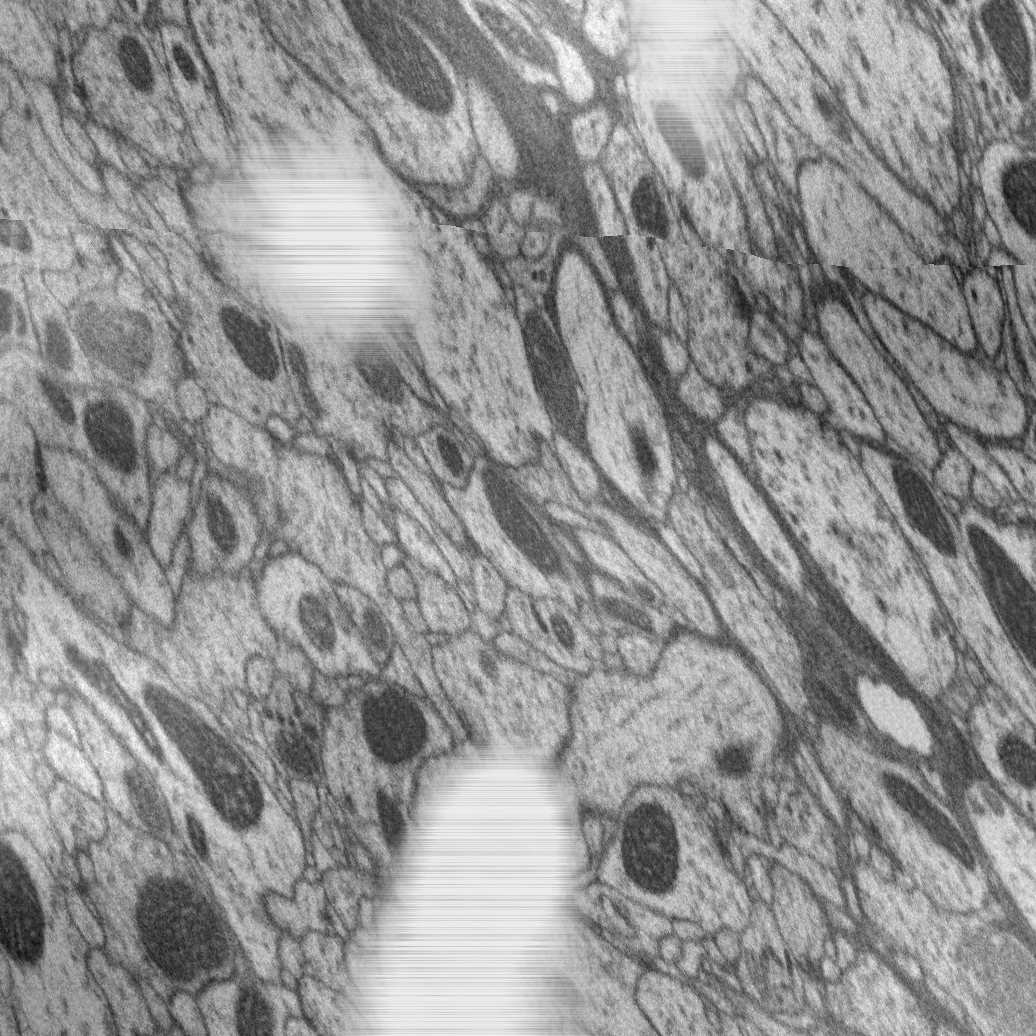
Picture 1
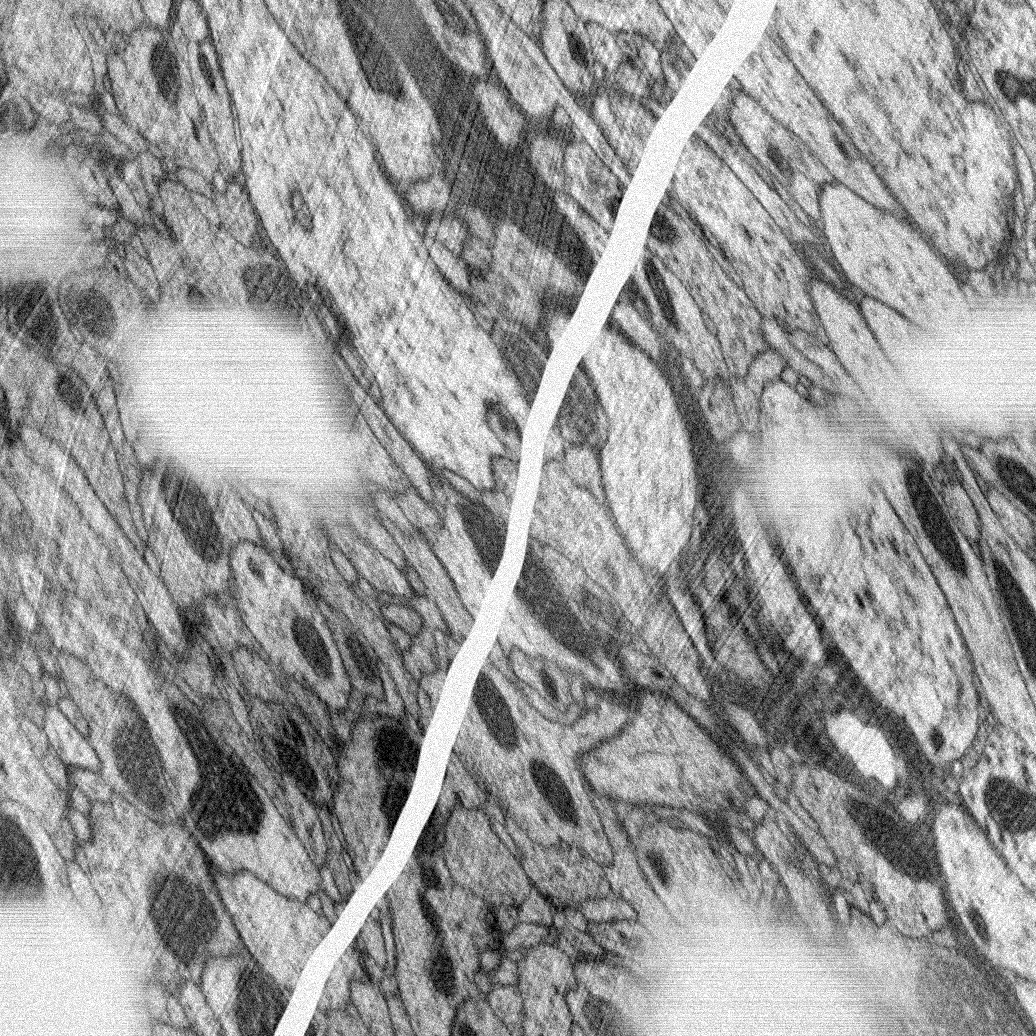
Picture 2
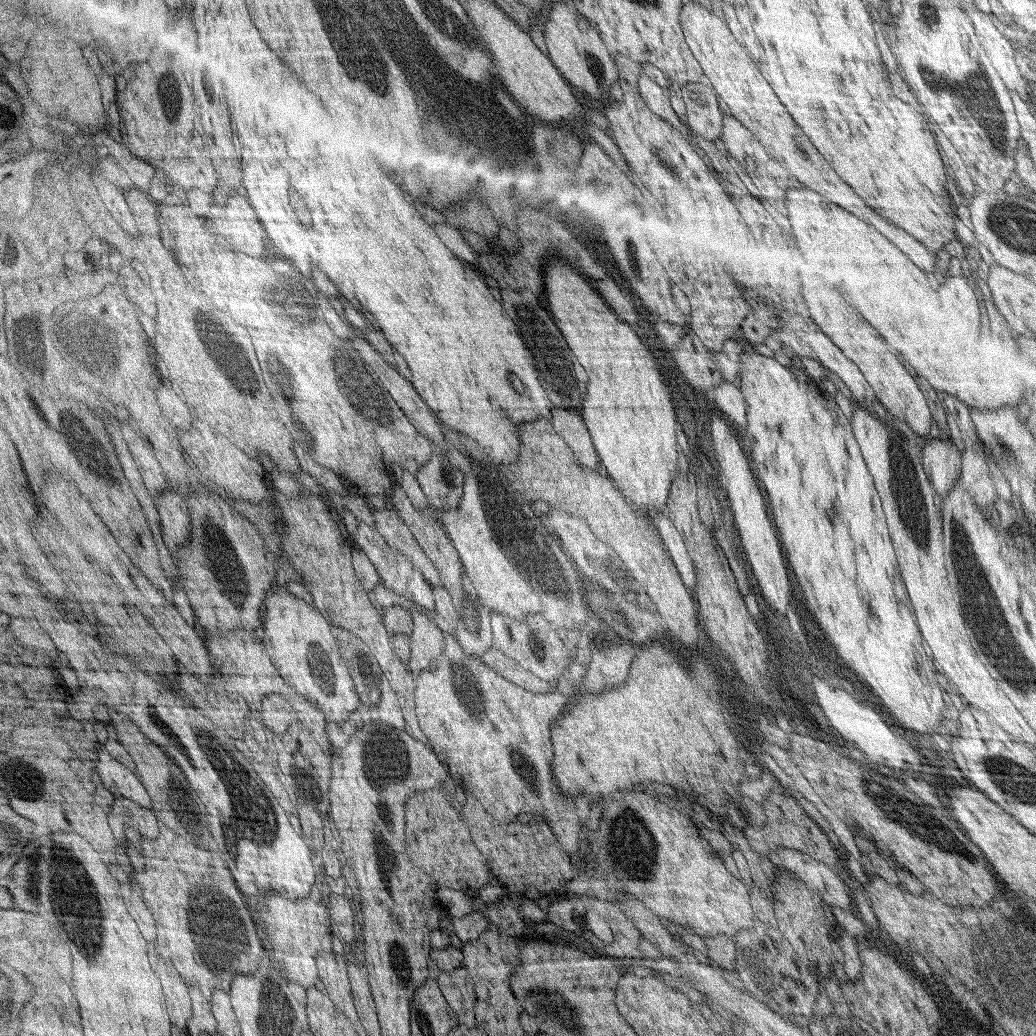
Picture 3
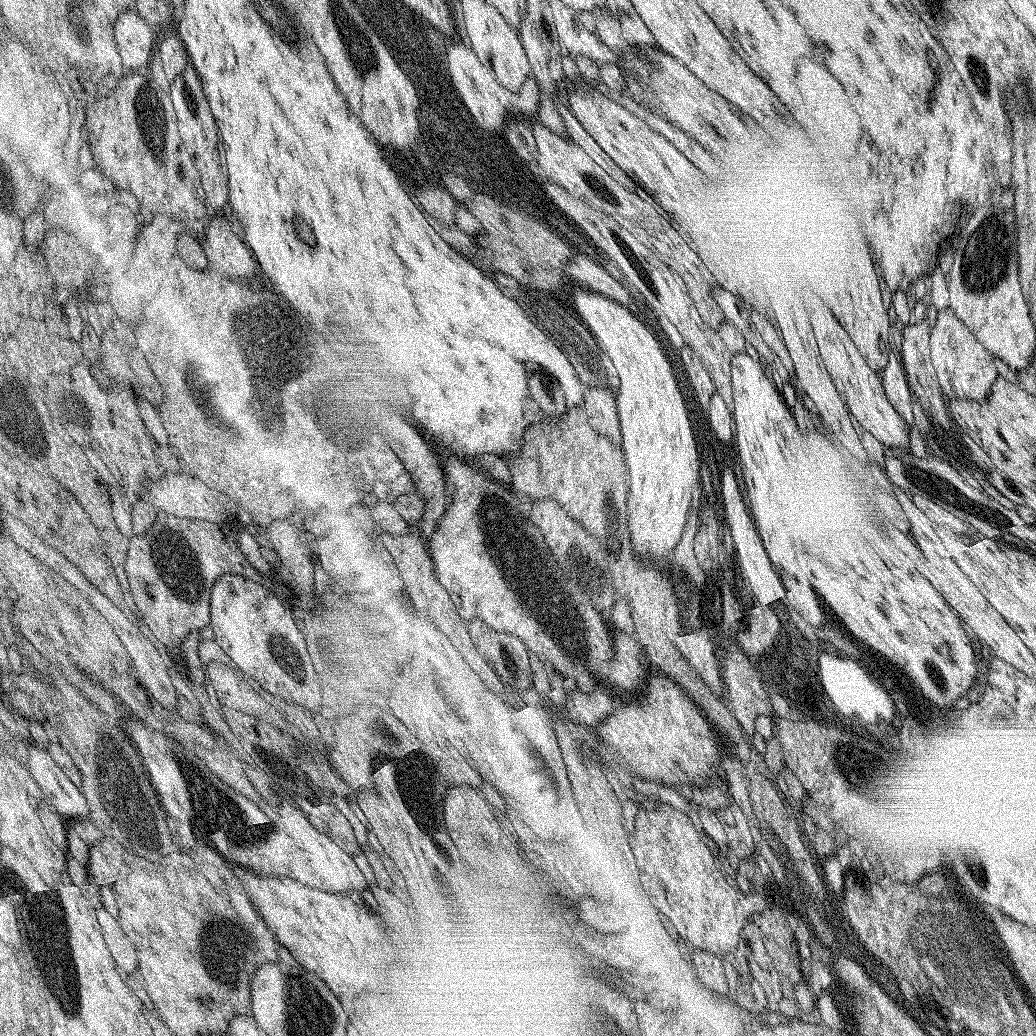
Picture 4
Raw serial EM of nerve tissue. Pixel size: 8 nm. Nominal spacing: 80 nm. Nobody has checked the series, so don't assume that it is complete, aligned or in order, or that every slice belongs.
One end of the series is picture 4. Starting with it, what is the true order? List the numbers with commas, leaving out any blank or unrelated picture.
4, 2, 3, 1

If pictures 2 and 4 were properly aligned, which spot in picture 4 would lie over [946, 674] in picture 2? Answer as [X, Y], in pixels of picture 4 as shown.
[921, 611]

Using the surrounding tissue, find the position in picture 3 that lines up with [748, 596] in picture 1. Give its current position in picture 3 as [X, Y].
[721, 583]

